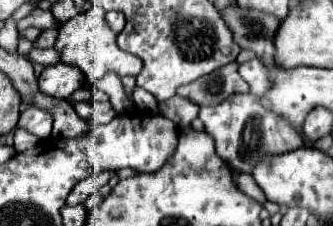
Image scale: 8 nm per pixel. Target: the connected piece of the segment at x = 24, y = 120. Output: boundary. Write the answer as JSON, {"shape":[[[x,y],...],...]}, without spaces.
{"shape":[[[29,107],[19,117],[19,127],[37,135],[39,139],[45,139],[52,134],[51,125],[53,125],[51,113],[47,109],[41,109],[41,107]]]}

